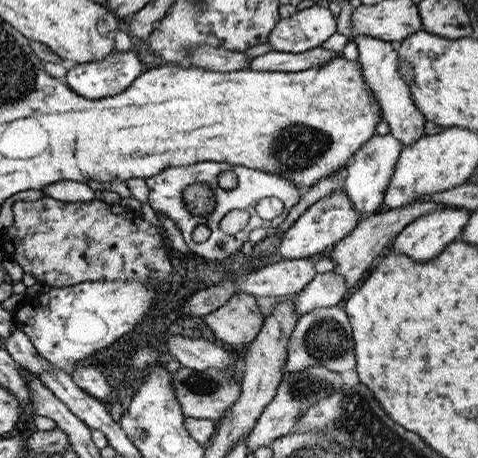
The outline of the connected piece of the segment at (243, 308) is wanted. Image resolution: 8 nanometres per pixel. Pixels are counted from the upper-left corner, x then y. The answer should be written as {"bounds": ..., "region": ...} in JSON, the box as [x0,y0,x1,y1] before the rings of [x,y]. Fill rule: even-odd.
{"bounds":[203,292,265,349],"region":[[[235,292],[227,303],[206,314],[203,324],[215,338],[243,349],[255,340],[265,320],[257,299],[245,292]]]}

